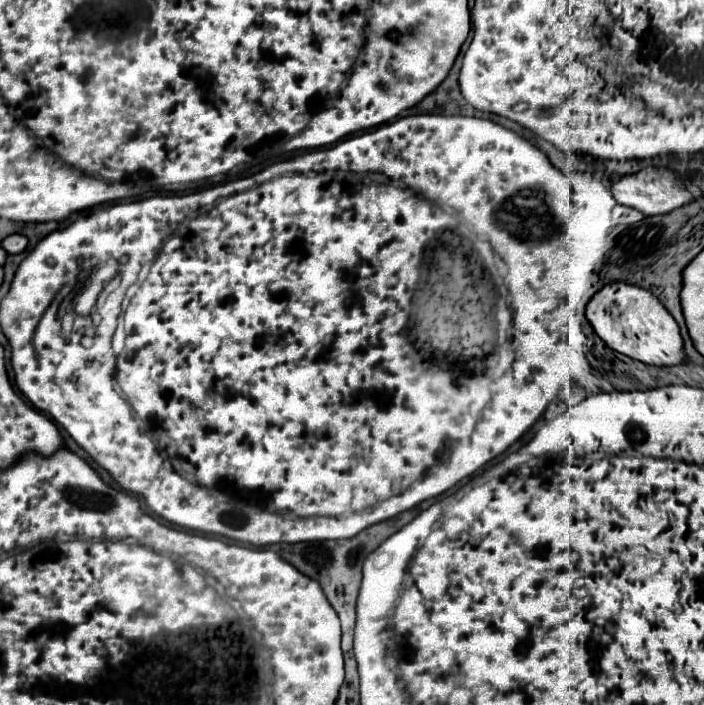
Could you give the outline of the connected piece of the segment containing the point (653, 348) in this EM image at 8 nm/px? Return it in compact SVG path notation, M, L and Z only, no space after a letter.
M611 283L603 287L587 305L587 319L595 333L615 351L649 363L649 365L679 365L687 361L683 337L675 319L665 311L657 297L649 291L625 283Z

